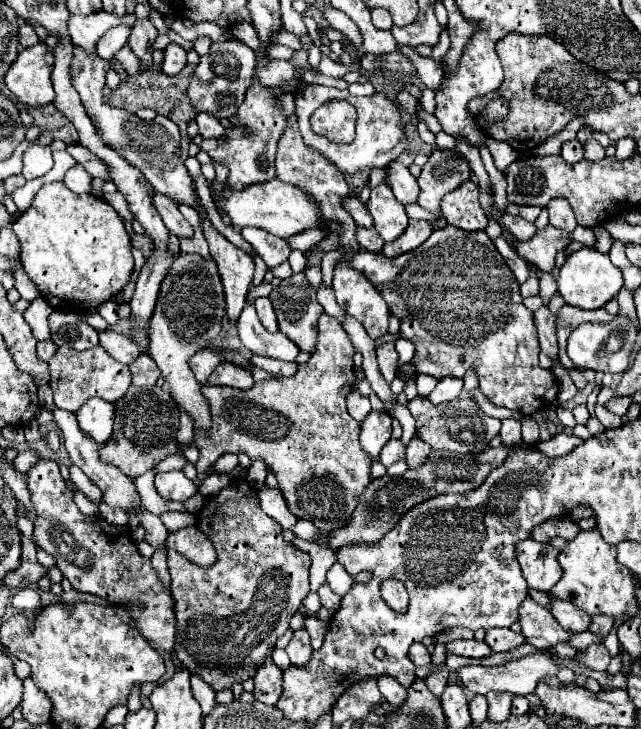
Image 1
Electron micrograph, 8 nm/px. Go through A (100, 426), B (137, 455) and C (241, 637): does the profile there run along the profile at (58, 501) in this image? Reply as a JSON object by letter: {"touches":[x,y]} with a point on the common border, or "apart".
{"A":"apart","B":"apart","C":{"touches":[173,618]}}

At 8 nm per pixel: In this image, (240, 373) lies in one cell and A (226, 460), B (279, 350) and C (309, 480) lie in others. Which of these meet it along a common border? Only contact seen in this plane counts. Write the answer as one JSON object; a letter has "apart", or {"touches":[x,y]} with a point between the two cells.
{"A":"apart","B":"apart","C":{"touches":[231,386]}}

